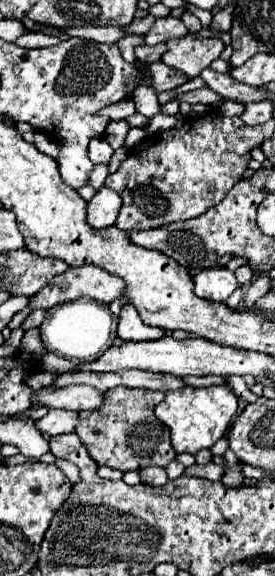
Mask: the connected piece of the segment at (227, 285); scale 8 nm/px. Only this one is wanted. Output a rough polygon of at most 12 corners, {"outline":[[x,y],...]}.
{"outline":[[228,268],[194,276],[196,296],[224,302],[238,288]]}

